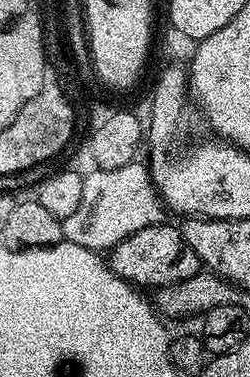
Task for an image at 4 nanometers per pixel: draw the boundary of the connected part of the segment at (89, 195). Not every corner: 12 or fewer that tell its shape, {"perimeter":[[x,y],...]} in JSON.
{"perimeter":[[134,160],[82,178],[65,242],[104,253],[165,220]]}

